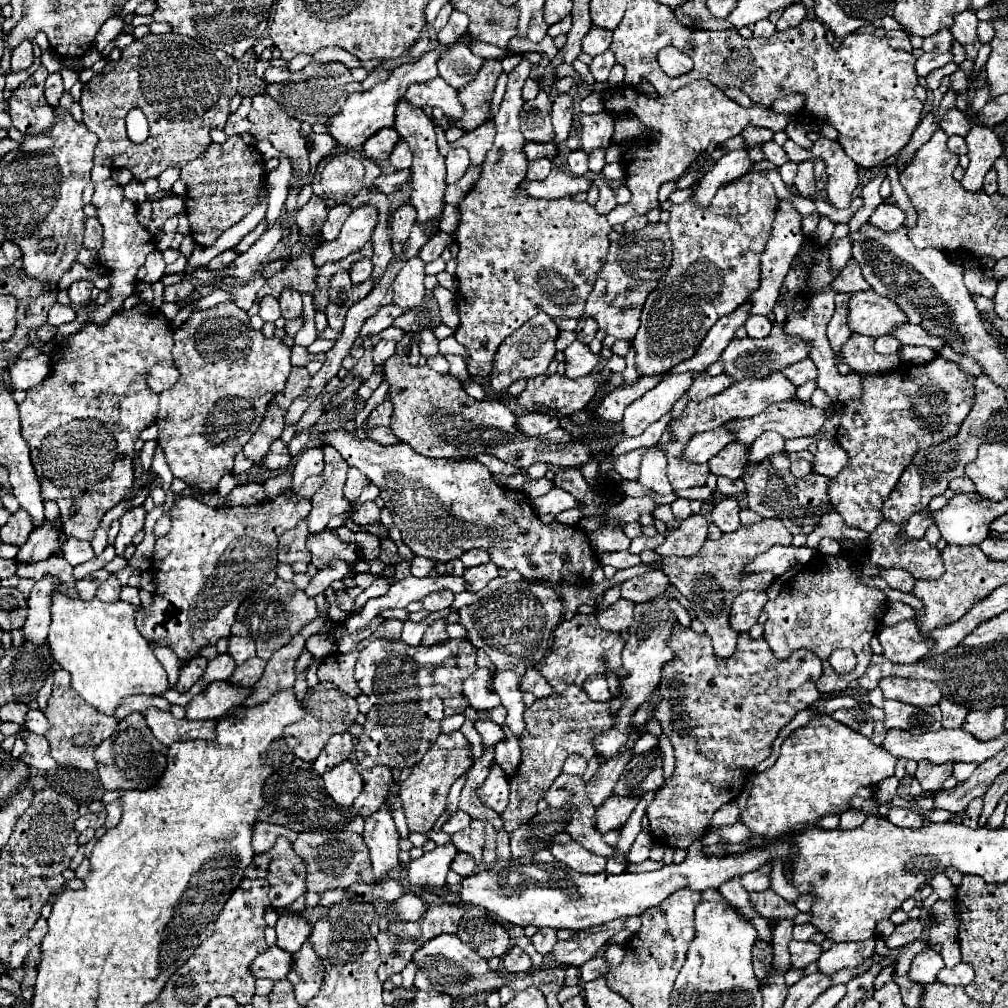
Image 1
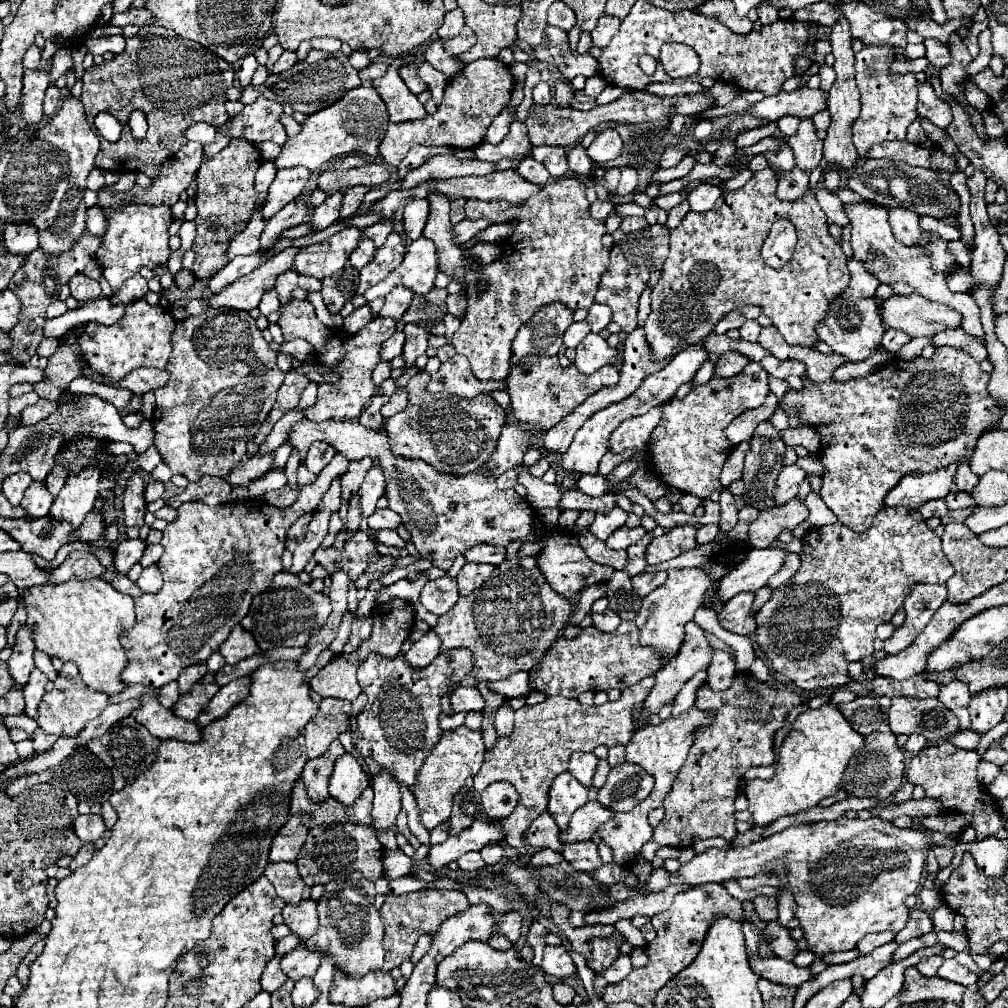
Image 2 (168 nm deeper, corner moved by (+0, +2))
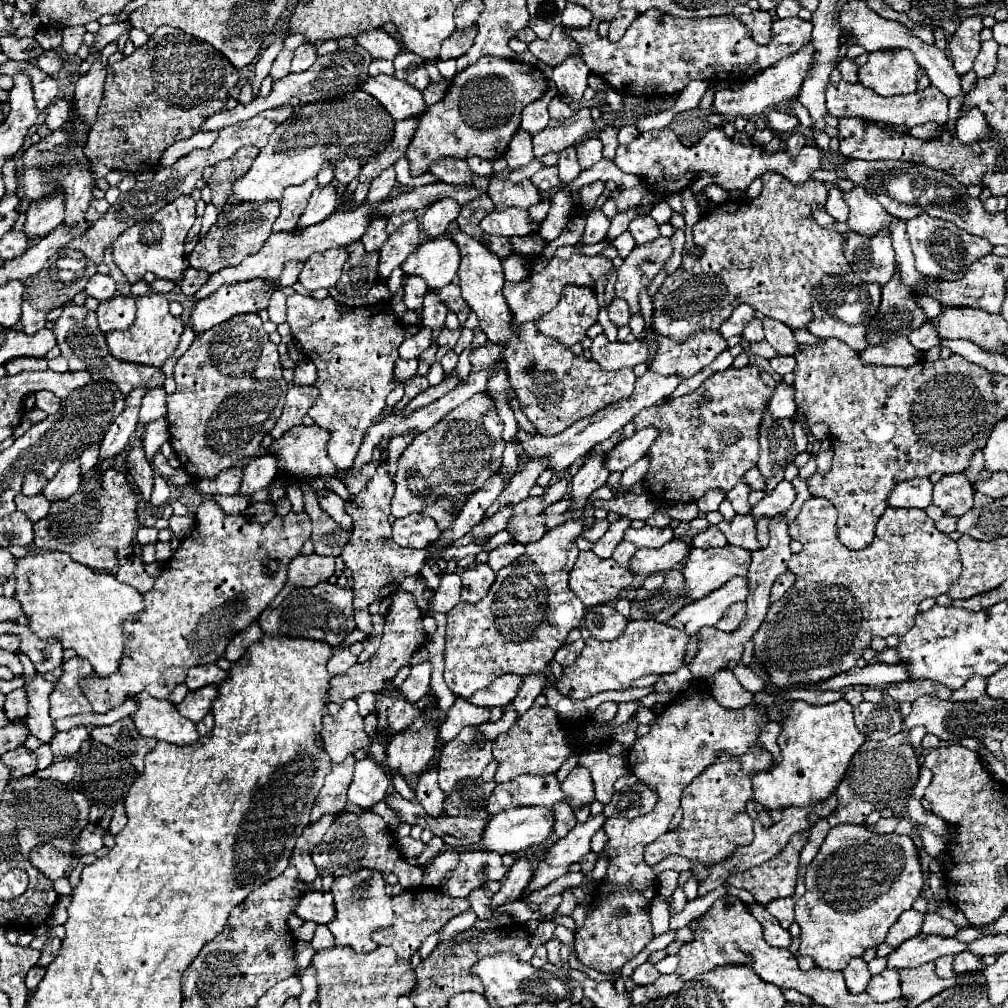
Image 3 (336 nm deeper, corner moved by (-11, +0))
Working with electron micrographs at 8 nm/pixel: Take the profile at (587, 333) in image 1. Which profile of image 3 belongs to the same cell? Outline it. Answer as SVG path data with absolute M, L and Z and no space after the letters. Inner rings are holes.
M614 299L612 305L610 305L610 321L616 327L628 325L628 321L630 321L630 307L628 307L628 303L624 303L622 299Z

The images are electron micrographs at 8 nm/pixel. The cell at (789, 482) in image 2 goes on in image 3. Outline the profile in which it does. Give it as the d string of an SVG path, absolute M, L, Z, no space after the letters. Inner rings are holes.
M782 481L772 493L768 493L758 505L752 507L750 515L754 517L754 521L760 521L762 517L774 517L778 513L786 513L790 509L790 505L796 499L796 489L790 481Z

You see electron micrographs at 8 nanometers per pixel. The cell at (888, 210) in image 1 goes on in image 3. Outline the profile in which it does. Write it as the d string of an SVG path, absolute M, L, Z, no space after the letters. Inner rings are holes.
M920 213L912 219L908 219L906 233L908 233L908 239L910 239L914 255L916 255L916 269L922 275L938 277L940 281L962 279L964 271L968 271L968 267L974 261L992 253L992 245L986 239L968 235L966 231L960 231L960 227L956 227L954 223L928 217L926 213Z

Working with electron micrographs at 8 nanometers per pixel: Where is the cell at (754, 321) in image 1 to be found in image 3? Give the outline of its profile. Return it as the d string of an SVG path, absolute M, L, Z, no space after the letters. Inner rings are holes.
M752 319L746 327L744 327L744 333L742 333L746 339L750 341L762 341L764 339L764 329L762 329L762 321L760 319Z

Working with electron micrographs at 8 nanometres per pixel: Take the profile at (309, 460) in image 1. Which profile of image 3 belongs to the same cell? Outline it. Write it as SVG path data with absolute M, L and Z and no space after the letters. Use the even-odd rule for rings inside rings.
M298 293L290 295L286 303L292 337L318 369L314 387L320 395L308 415L316 425L330 433L328 457L338 471L346 471L352 467L352 459L356 459L364 431L368 431L384 411L388 393L398 387L398 381L394 379L394 363L400 357L398 347L404 341L404 325L390 303L346 311L330 295L316 301Z

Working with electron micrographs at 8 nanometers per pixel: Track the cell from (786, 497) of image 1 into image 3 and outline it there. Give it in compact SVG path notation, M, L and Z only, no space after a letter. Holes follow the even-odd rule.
M764 413L760 423L760 459L758 469L766 477L766 493L784 479L784 469L794 461L794 431L790 419L772 419Z

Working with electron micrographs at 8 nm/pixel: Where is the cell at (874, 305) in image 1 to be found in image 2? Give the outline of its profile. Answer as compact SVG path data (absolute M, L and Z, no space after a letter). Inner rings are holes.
M893 295L877 307L885 329L901 329L909 337L931 337L943 329L957 329L961 323L959 313L921 295Z

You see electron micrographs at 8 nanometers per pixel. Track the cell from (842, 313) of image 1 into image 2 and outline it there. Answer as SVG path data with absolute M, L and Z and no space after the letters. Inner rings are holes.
M849 259L847 265L849 265L849 271L851 271L851 283L845 289L845 293L843 293L845 303L853 303L853 301L861 301L861 299L873 297L879 281L863 269L863 263L859 263L855 259Z

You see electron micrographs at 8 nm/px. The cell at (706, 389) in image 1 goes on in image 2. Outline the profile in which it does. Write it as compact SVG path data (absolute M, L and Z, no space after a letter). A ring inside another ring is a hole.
M725 353L719 357L719 361L715 363L715 373L713 377L733 377L737 375L745 365L749 363L747 357L739 355L739 353Z

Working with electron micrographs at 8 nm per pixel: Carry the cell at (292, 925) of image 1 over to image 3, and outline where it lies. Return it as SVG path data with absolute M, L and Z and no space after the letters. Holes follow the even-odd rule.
M308 891L308 895L302 895L296 915L304 921L314 921L314 923L330 923L336 915L334 909L334 899L330 891Z

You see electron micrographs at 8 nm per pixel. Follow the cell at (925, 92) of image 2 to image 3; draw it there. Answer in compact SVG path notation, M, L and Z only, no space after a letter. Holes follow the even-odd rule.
M846 81L828 83L826 107L828 107L828 113L834 117L864 117L864 119L872 119L880 125L888 125L888 127L896 127L896 129L912 129L914 125L928 123L928 121L946 125L946 121L948 121L948 99L944 99L944 95L932 85L922 93L880 97L872 89L868 89L860 83L858 85L852 85Z

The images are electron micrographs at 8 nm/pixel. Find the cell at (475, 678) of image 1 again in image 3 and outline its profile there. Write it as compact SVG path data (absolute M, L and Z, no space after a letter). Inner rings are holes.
M458 697L454 701L454 705L450 707L448 711L448 719L446 723L440 727L440 735L438 735L438 741L440 743L448 743L452 741L464 727L468 725L480 725L480 723L486 723L490 719L490 711L486 707L476 707L472 703L468 703L466 699Z

